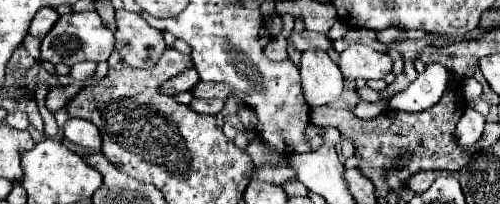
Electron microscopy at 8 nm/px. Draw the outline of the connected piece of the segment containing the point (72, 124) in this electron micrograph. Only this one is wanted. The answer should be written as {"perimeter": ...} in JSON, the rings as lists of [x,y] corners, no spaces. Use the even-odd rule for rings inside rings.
{"perimeter":[[[69,118],[63,128],[63,136],[67,140],[71,140],[73,144],[79,144],[87,150],[101,150],[101,134],[99,134],[97,126],[91,124],[89,120]]]}

